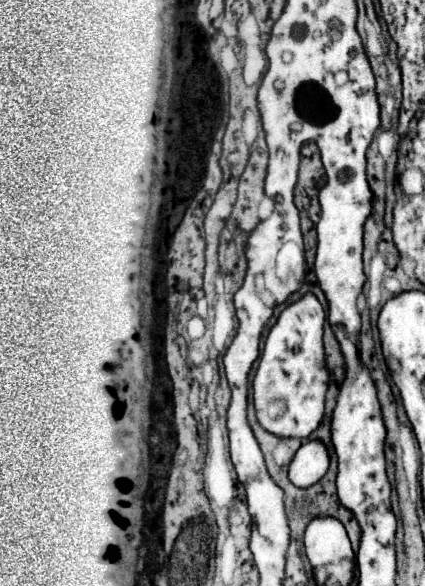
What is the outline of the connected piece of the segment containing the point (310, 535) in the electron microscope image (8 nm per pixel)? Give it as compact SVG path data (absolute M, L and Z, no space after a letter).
M316 518L308 524L304 546L312 568L354 560L354 552L344 526L334 518Z

